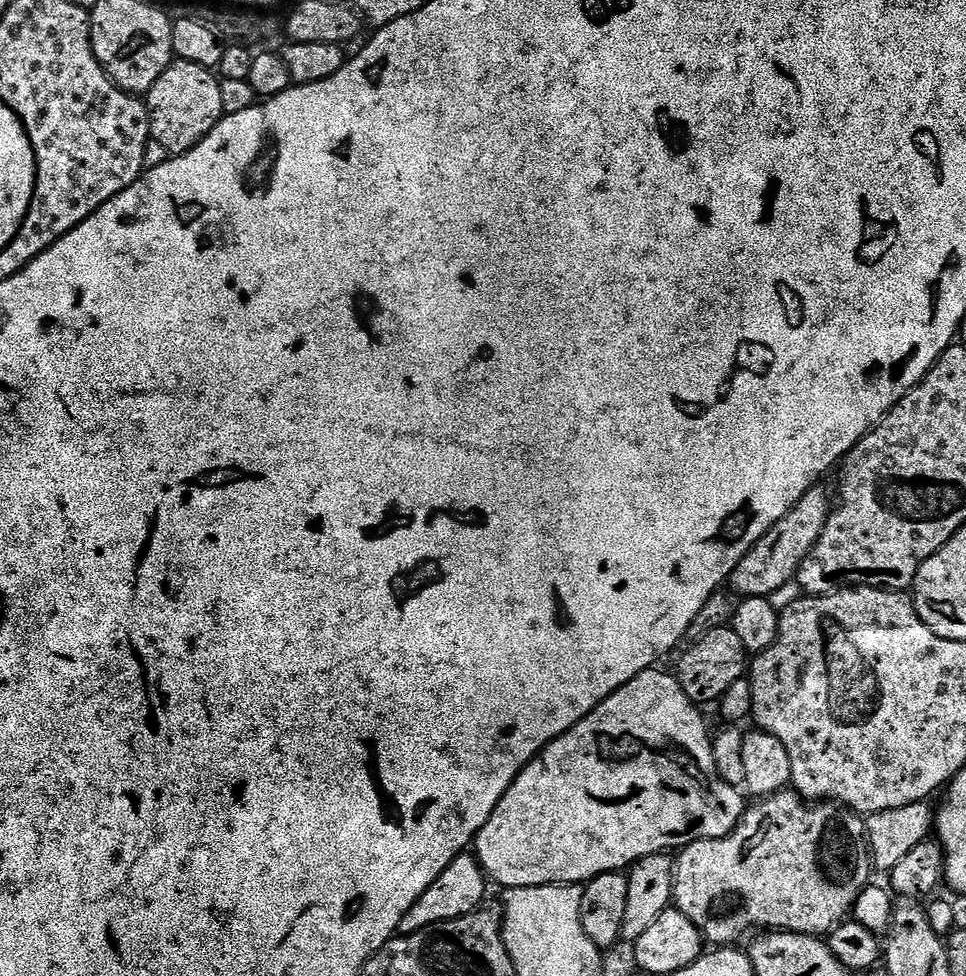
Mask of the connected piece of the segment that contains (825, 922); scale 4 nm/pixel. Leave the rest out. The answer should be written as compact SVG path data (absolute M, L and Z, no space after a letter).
M795 790L775 792L773 796L766 796L755 801L756 805L745 807L744 817L738 826L726 838L717 840L699 840L679 849L674 860L674 879L672 881L672 898L674 907L686 918L690 918L693 926L700 931L701 937L712 946L736 946L741 943L747 932L755 933L757 930L775 930L777 932L793 932L807 936L827 937L828 933L840 927L853 915L858 898L864 893L873 879L874 865L868 851L868 830L866 820L861 813L853 812L843 804L835 802L809 802L799 796Z

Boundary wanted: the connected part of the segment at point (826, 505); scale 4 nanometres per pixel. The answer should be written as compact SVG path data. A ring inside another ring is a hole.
M817 486L811 488L811 490L744 555L742 562L738 562L738 566L734 566L730 577L730 588L737 597L767 596L770 598L774 594L774 590L779 590L781 586L786 586L786 582L795 580L798 573L800 573L802 562L806 562L810 550L814 550L814 546L826 526L828 515L831 514L834 507L833 497L828 497L828 492L823 487L824 486Z

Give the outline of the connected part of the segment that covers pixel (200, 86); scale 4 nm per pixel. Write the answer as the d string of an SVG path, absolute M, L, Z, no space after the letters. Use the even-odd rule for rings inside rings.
M173 59L162 78L146 93L151 139L162 142L172 156L182 156L206 139L225 117L221 81L217 73L194 62Z

